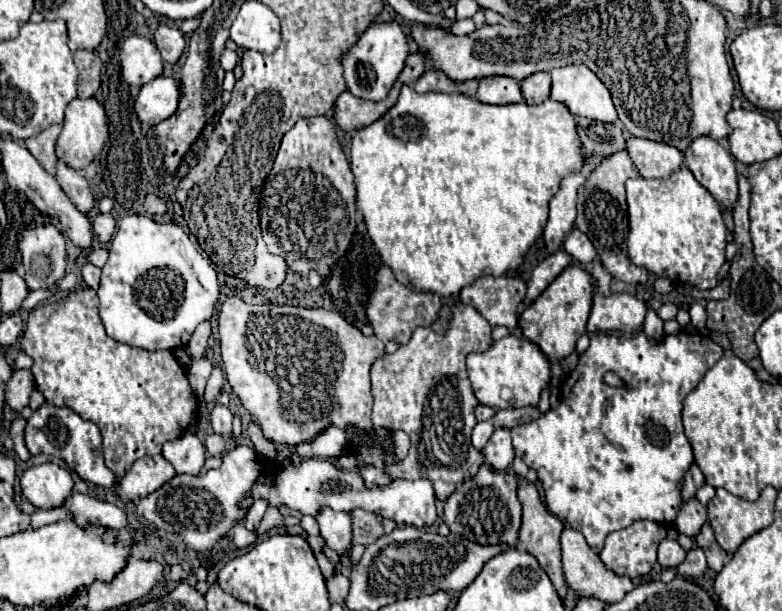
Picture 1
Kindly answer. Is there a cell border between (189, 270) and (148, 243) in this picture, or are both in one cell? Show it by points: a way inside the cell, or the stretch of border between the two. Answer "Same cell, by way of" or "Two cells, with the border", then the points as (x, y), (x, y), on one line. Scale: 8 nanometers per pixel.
Same cell, by way of (168, 256)

